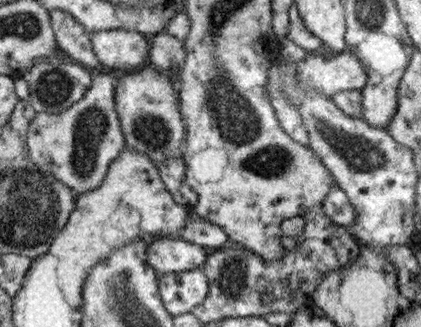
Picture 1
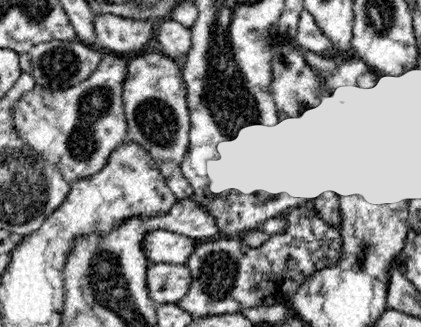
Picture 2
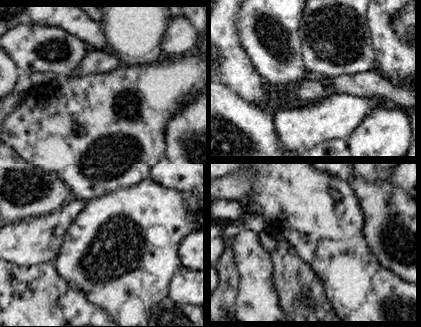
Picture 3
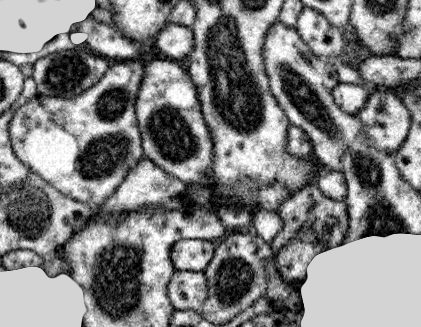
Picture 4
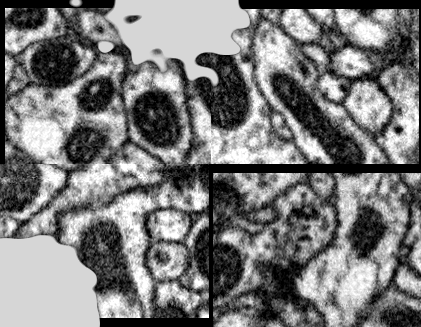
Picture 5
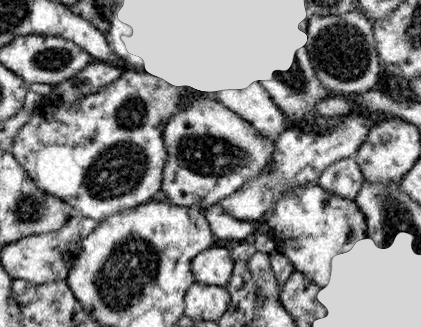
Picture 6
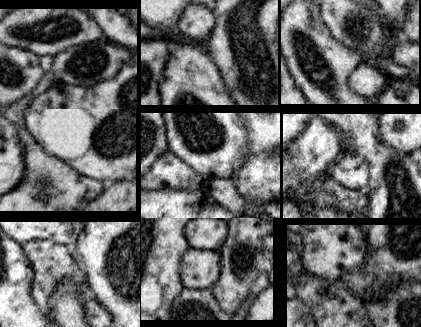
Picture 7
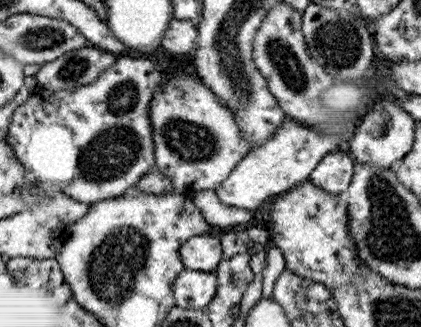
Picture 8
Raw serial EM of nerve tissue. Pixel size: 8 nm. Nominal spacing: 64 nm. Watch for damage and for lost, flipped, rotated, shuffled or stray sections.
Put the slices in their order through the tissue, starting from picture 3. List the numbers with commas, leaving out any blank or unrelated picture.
3, 6, 8, 7, 4, 5, 2, 1

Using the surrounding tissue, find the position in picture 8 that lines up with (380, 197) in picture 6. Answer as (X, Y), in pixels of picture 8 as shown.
(374, 189)

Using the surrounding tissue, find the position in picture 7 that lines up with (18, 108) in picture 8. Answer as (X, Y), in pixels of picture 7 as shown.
(35, 99)

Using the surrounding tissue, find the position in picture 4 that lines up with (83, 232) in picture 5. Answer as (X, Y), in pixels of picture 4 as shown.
(100, 262)

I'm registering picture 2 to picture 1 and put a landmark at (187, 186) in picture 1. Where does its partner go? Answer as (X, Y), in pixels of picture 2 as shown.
(180, 176)

